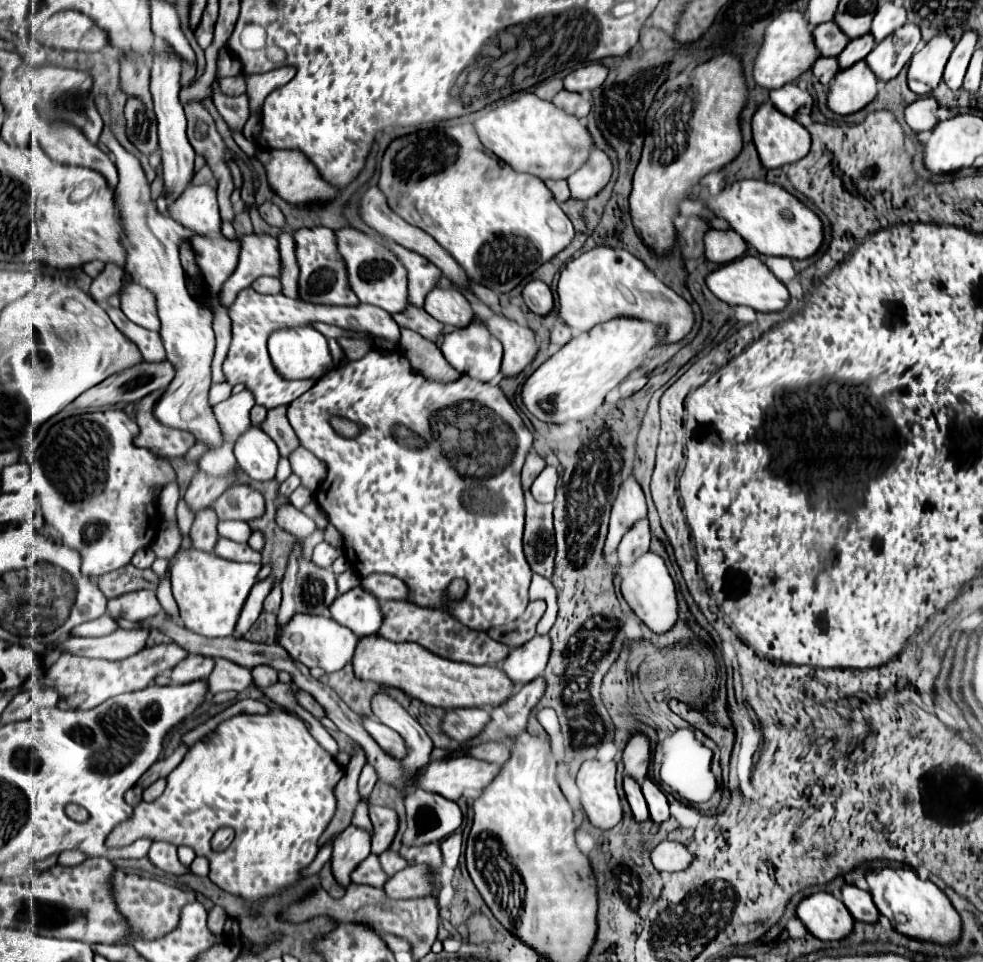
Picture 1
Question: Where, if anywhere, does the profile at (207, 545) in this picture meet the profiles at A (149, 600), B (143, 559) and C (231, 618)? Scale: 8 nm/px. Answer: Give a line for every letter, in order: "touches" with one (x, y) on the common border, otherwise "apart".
A: apart
B: apart
C: touches (201, 550)

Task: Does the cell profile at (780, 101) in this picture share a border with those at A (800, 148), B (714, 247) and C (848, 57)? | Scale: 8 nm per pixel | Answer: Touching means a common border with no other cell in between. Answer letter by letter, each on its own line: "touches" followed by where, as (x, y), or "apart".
A: touches (780, 110)
B: apart
C: apart

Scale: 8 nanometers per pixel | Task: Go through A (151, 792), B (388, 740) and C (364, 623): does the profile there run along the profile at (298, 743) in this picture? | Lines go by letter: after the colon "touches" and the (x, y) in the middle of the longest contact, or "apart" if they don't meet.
A: touches (159, 796)
B: apart
C: apart

